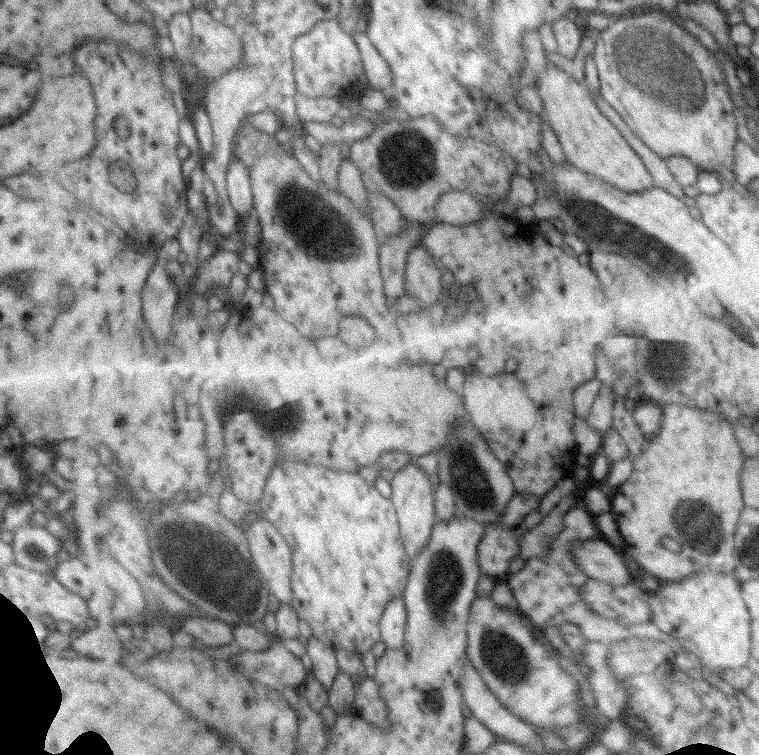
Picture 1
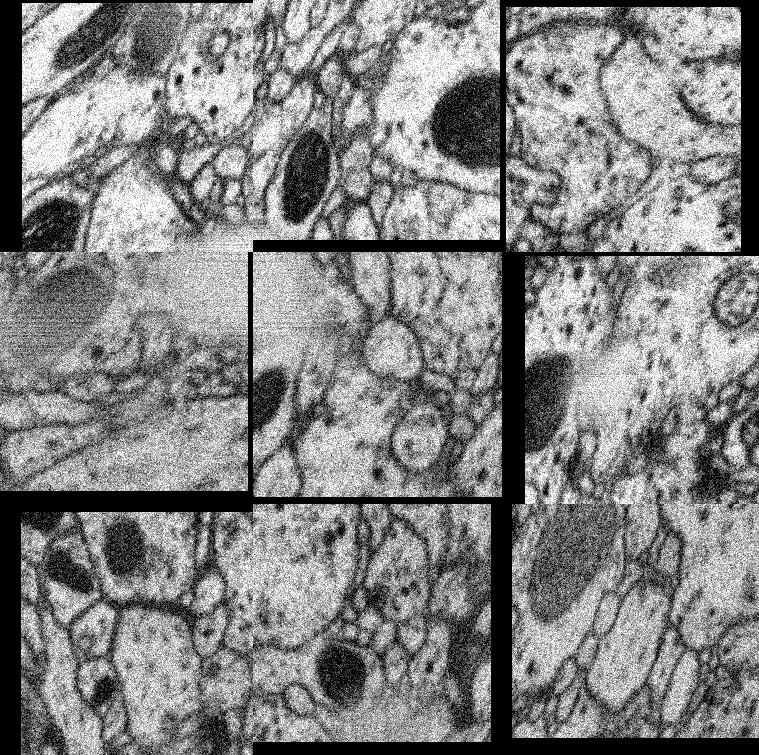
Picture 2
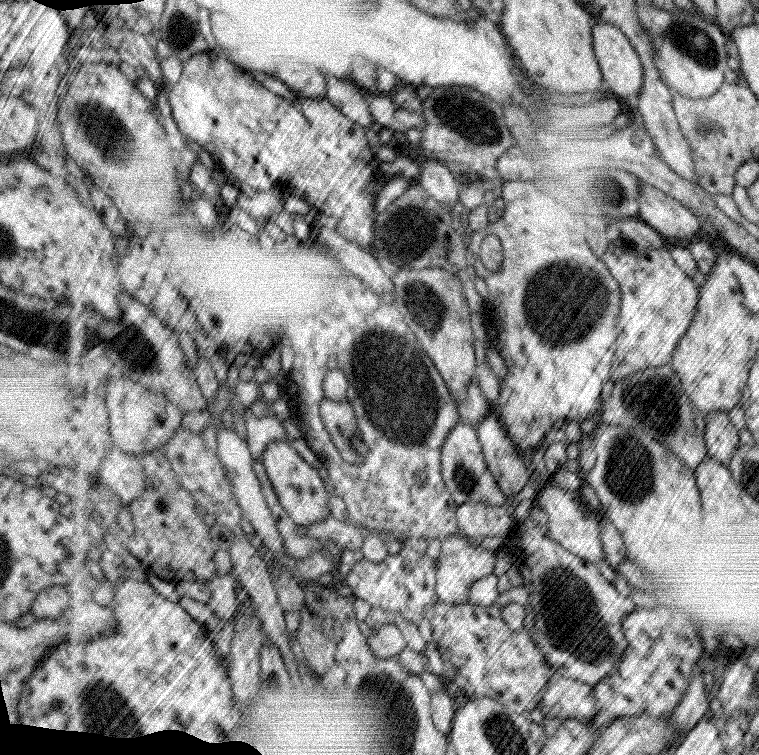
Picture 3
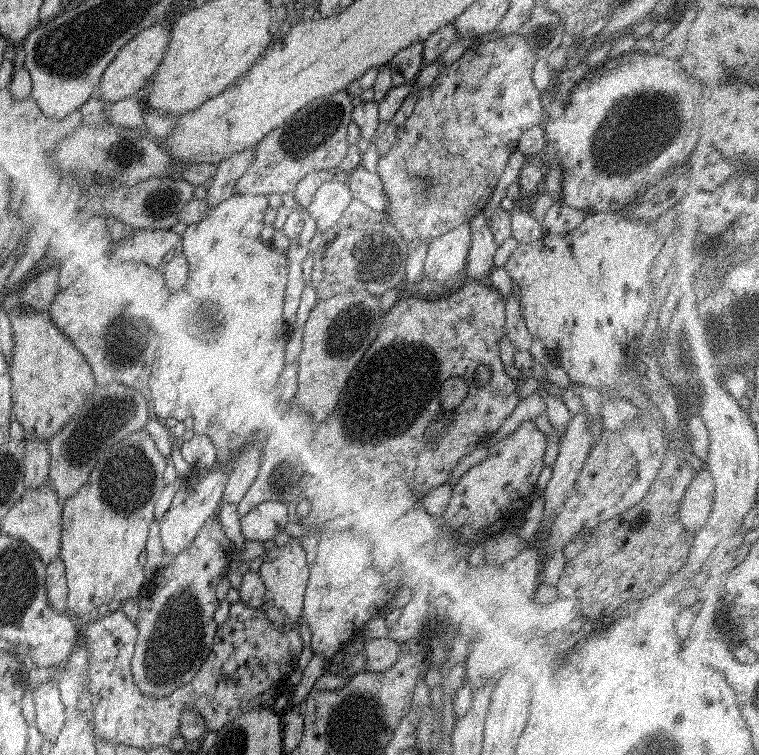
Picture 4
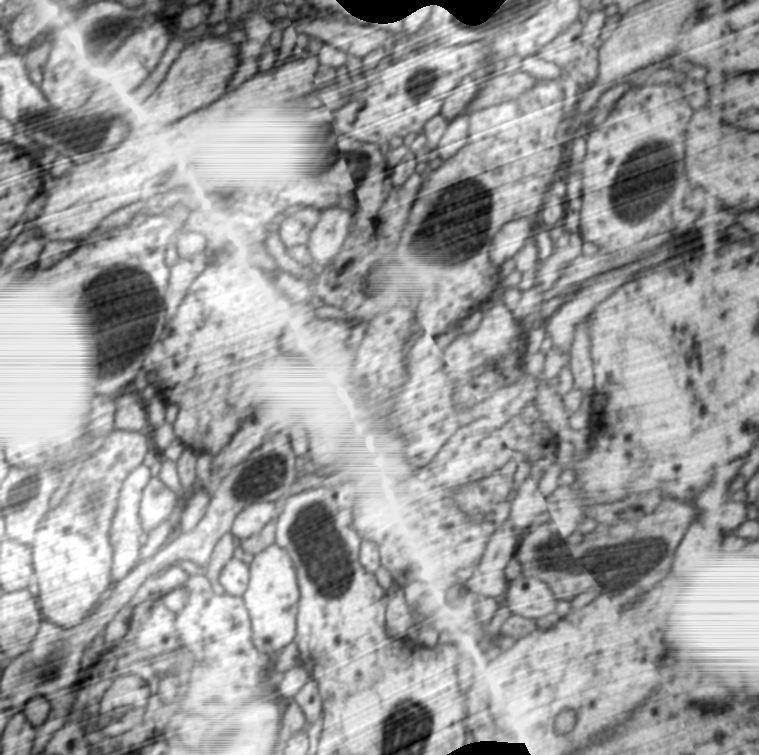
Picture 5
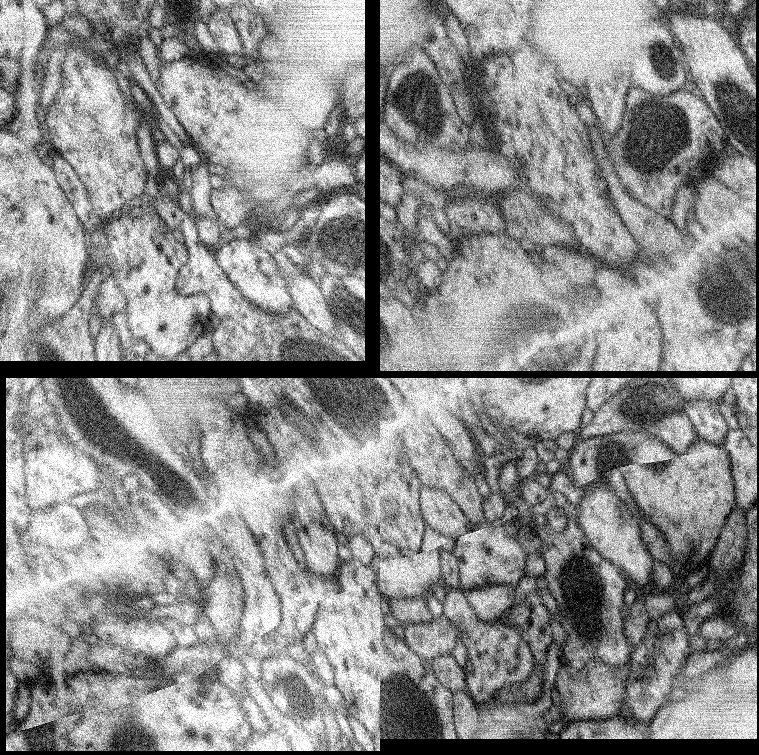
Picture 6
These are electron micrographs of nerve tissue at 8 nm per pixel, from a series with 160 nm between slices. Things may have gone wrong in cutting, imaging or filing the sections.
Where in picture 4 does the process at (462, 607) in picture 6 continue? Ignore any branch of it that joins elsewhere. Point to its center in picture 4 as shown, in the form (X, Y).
(249, 659)

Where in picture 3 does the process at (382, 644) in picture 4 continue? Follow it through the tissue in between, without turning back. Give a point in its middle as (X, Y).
(389, 641)

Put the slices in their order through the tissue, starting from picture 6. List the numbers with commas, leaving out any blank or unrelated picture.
6, 3, 4, 5, 1, 2

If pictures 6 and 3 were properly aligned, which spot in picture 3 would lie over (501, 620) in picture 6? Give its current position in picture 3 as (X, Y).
(479, 613)

